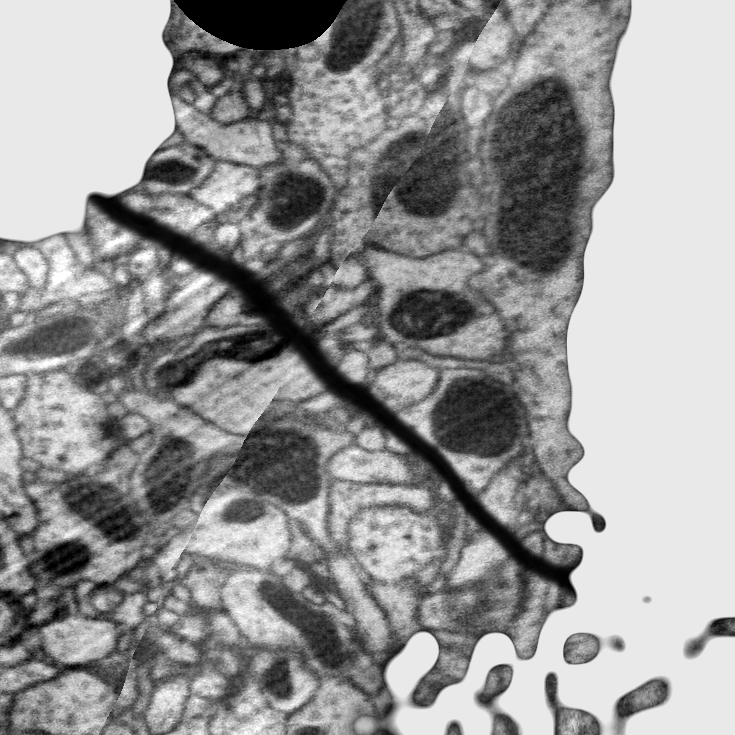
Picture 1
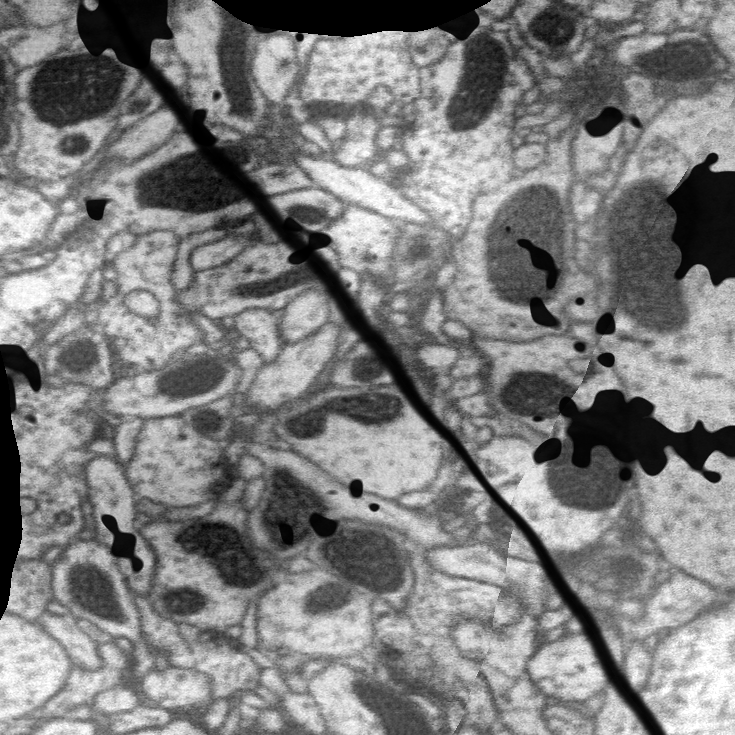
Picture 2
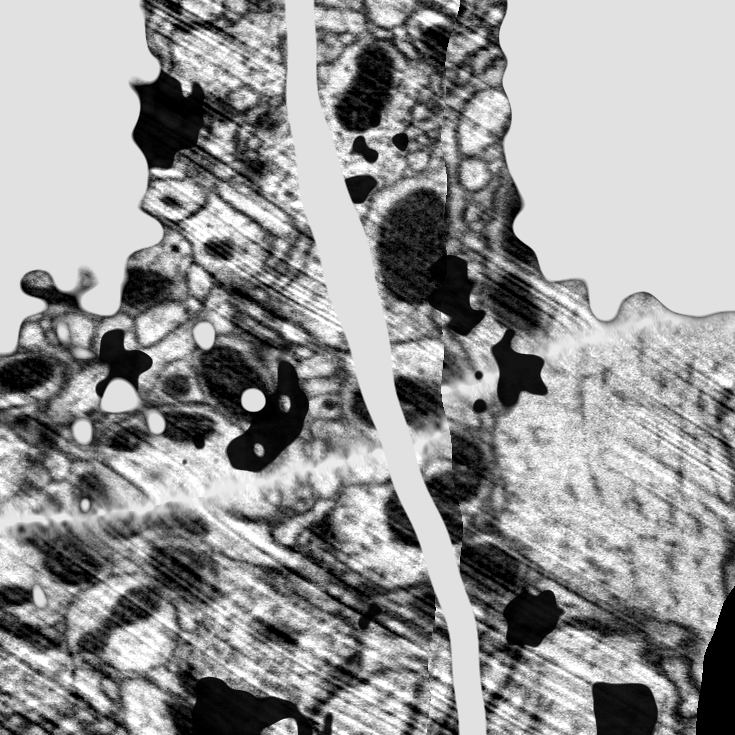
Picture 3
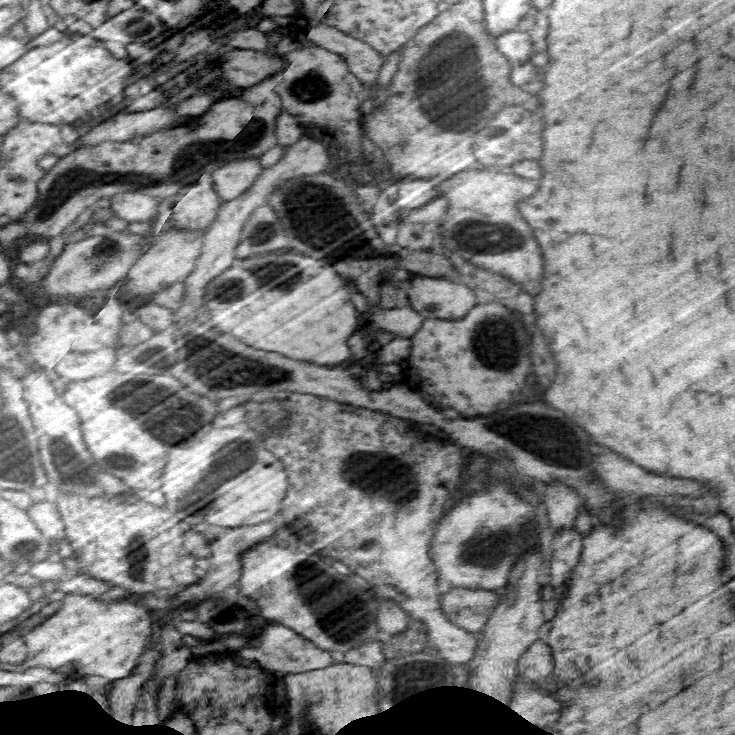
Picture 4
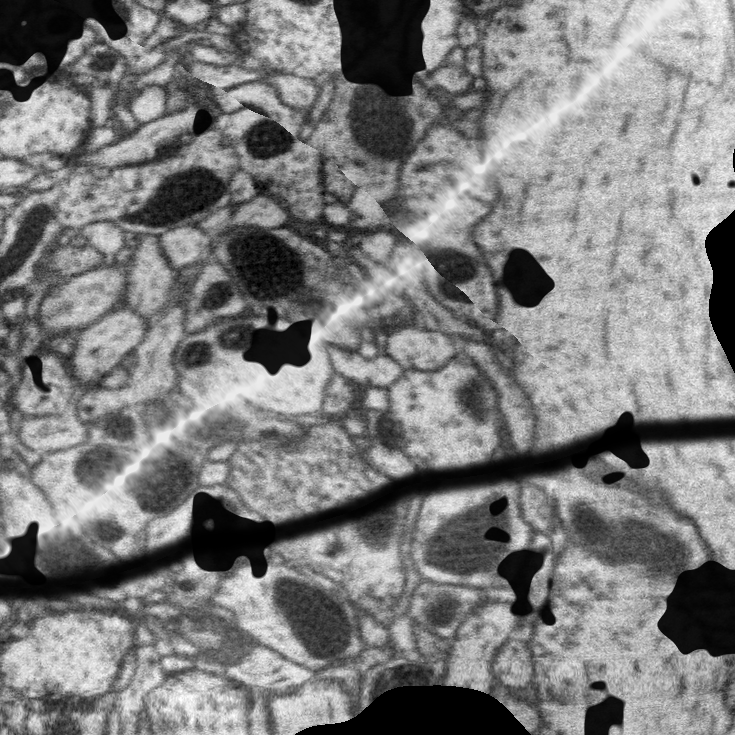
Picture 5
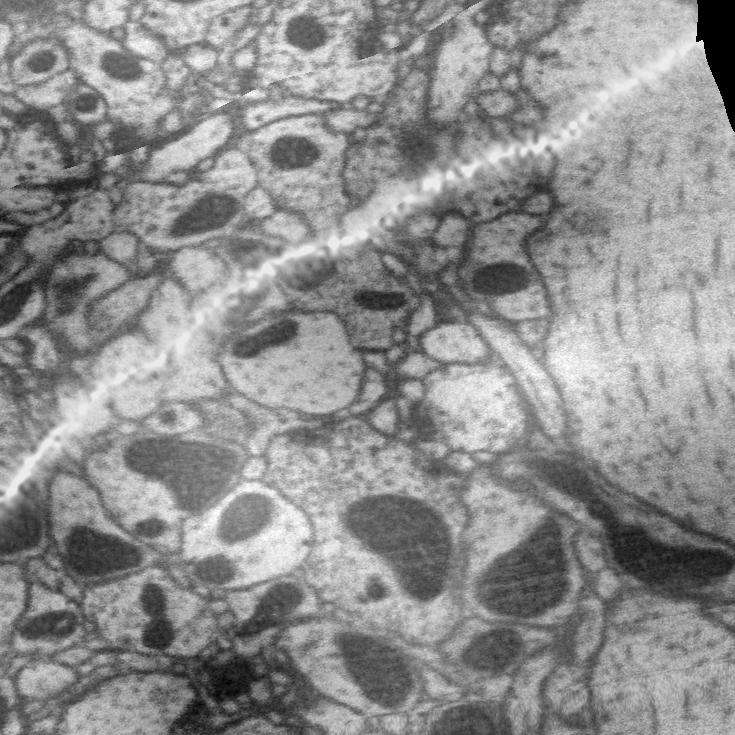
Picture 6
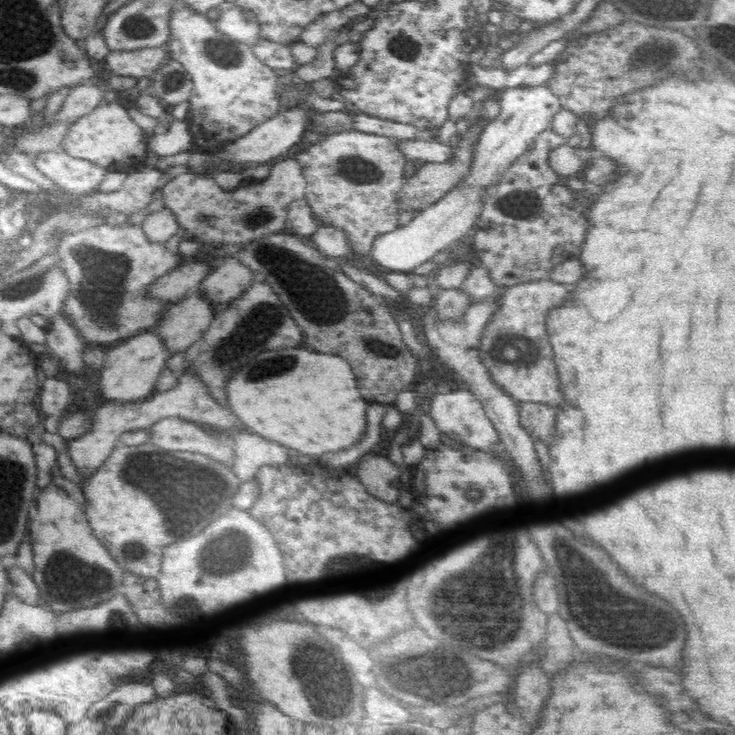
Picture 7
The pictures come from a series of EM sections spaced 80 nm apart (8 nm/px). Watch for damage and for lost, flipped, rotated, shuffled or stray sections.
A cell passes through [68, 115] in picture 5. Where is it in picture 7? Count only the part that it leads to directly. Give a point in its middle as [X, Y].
[109, 138]

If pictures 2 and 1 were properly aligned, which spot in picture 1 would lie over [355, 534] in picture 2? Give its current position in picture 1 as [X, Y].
[262, 445]

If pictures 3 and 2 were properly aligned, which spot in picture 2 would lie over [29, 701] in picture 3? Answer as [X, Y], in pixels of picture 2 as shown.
[218, 706]

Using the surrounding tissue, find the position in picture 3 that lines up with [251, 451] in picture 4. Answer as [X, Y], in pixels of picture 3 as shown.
[152, 599]

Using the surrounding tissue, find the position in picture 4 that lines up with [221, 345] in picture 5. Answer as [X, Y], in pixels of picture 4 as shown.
[261, 283]

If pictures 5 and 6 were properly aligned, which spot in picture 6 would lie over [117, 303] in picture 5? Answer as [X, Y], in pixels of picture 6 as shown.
[139, 316]

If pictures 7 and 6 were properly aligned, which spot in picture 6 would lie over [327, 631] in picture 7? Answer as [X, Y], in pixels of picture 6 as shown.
[385, 633]

